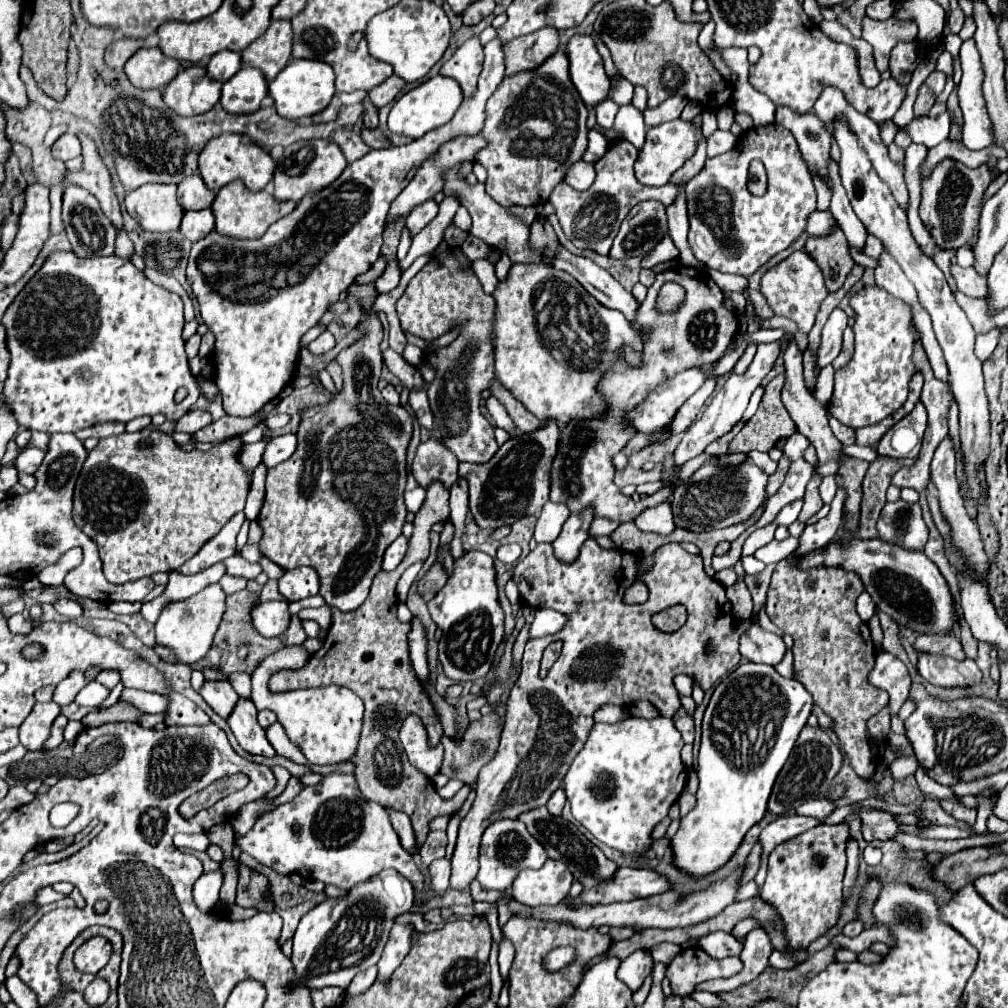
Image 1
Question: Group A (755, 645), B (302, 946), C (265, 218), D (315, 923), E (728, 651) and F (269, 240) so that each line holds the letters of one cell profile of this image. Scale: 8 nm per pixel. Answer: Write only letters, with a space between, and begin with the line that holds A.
A
B D
C
E
F

